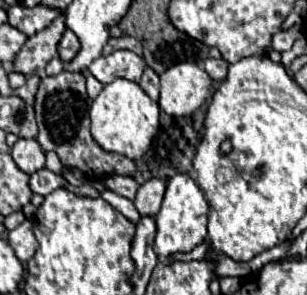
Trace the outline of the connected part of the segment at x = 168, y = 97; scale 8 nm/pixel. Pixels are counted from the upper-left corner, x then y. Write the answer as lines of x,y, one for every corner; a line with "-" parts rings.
177,63
161,73
159,107
171,117
193,115
207,101
211,83
197,63

